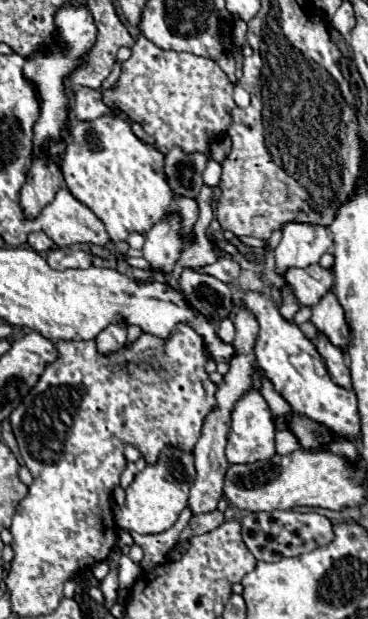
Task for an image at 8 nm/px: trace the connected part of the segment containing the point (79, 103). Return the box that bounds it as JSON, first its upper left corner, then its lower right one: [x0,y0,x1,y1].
[72,87,110,121]

